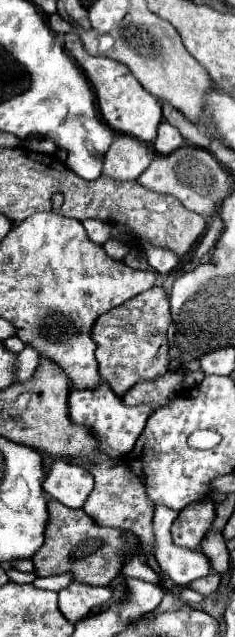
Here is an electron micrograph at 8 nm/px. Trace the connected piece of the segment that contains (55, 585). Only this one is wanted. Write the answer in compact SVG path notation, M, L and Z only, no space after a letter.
M56 575L56 577L44 577L44 579L36 579L34 587L38 589L46 589L46 591L62 591L62 585L66 585L70 581L68 575Z

